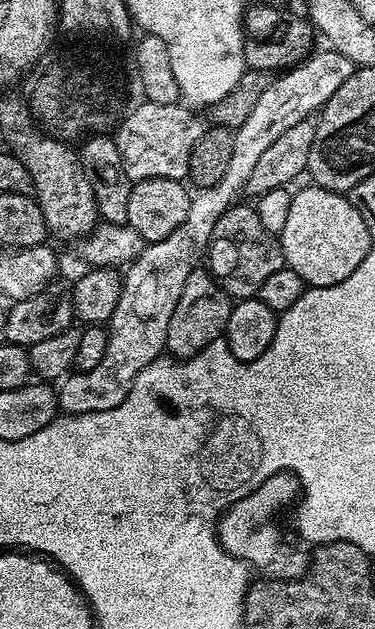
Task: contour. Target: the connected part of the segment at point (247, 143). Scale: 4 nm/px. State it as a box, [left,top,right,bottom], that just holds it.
[59,52,354,415]

